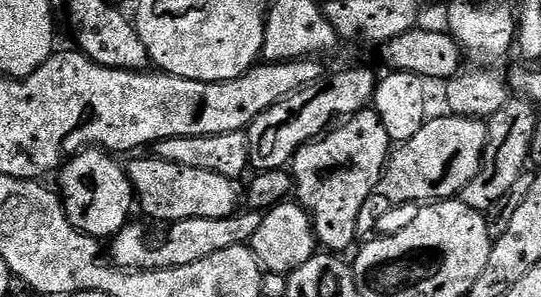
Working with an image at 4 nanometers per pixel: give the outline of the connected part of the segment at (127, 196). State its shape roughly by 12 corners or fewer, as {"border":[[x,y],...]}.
{"border":[[91,146],[62,165],[73,227],[116,236],[132,219],[126,167]]}

